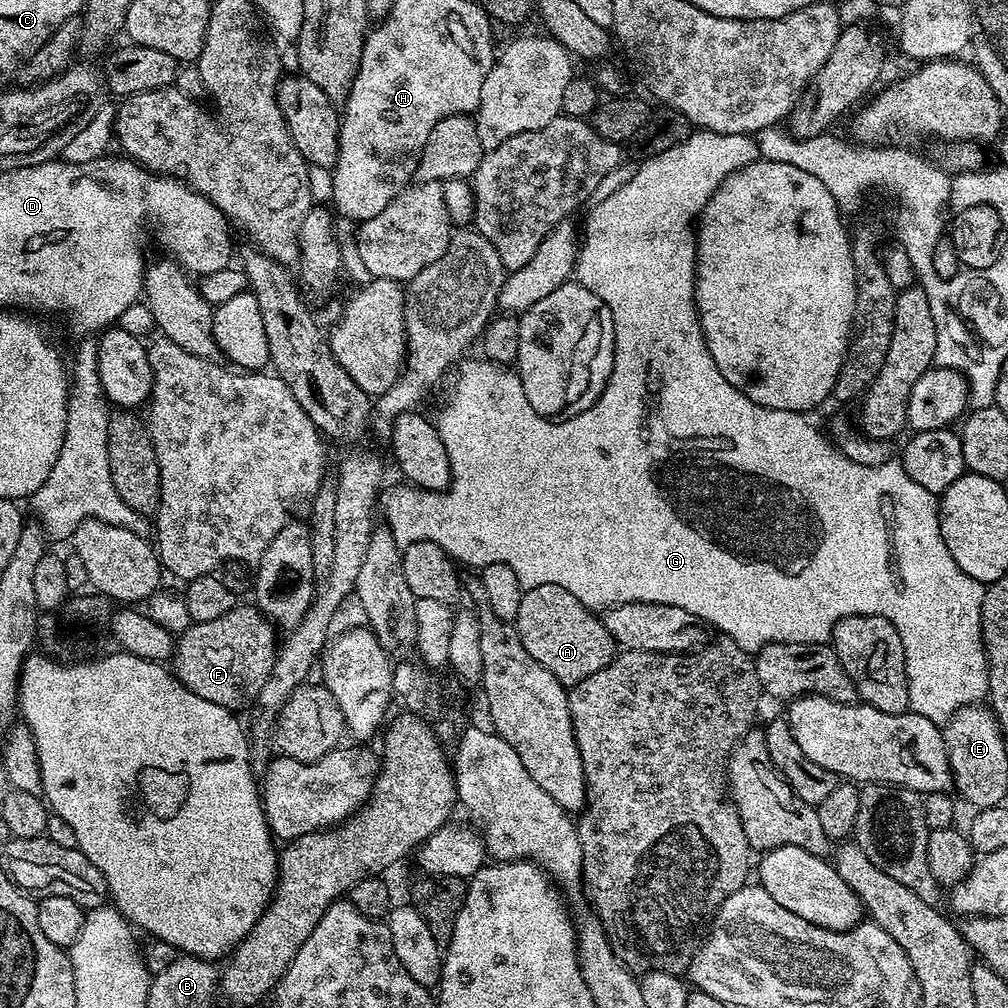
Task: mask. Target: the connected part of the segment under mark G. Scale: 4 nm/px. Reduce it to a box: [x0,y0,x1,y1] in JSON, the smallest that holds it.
[396,130,988,726]

